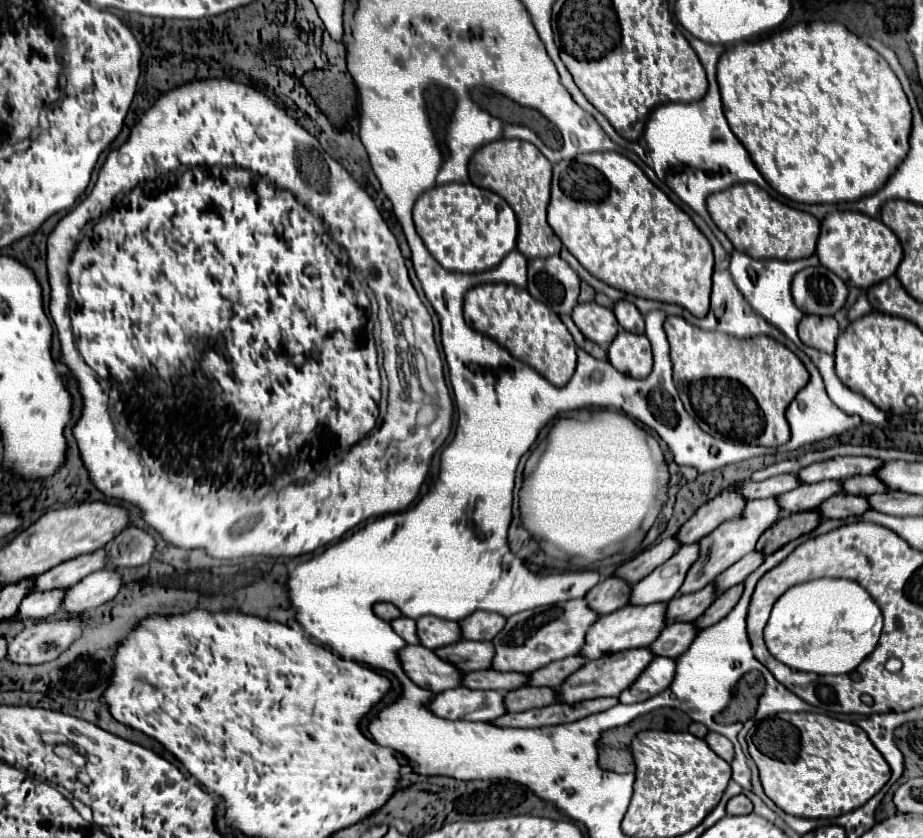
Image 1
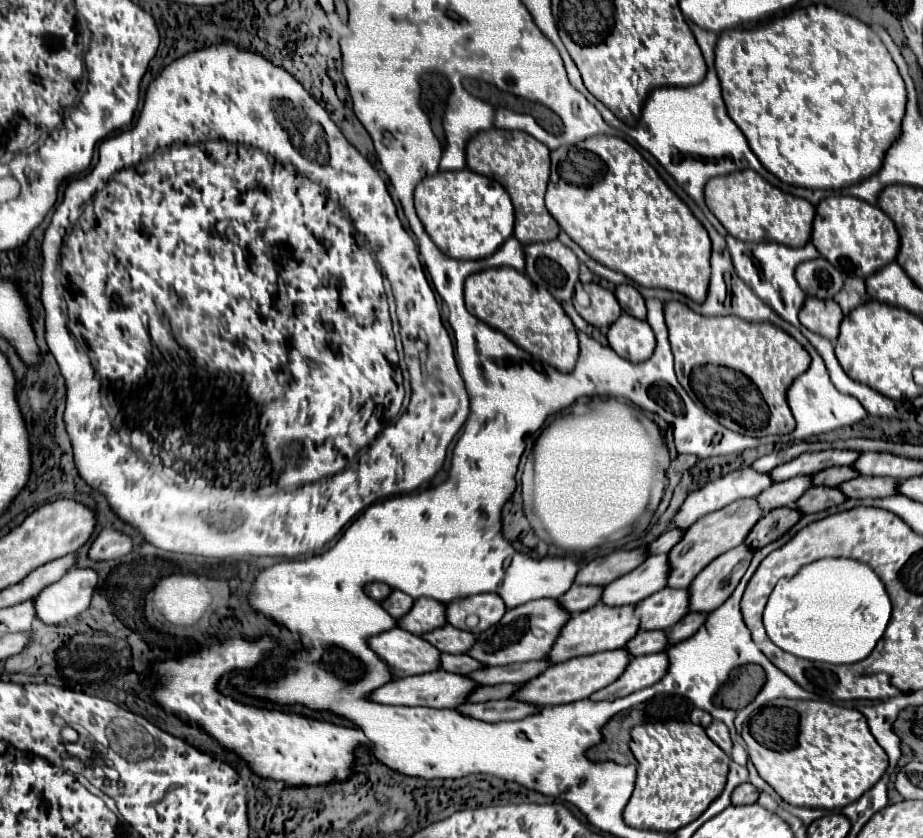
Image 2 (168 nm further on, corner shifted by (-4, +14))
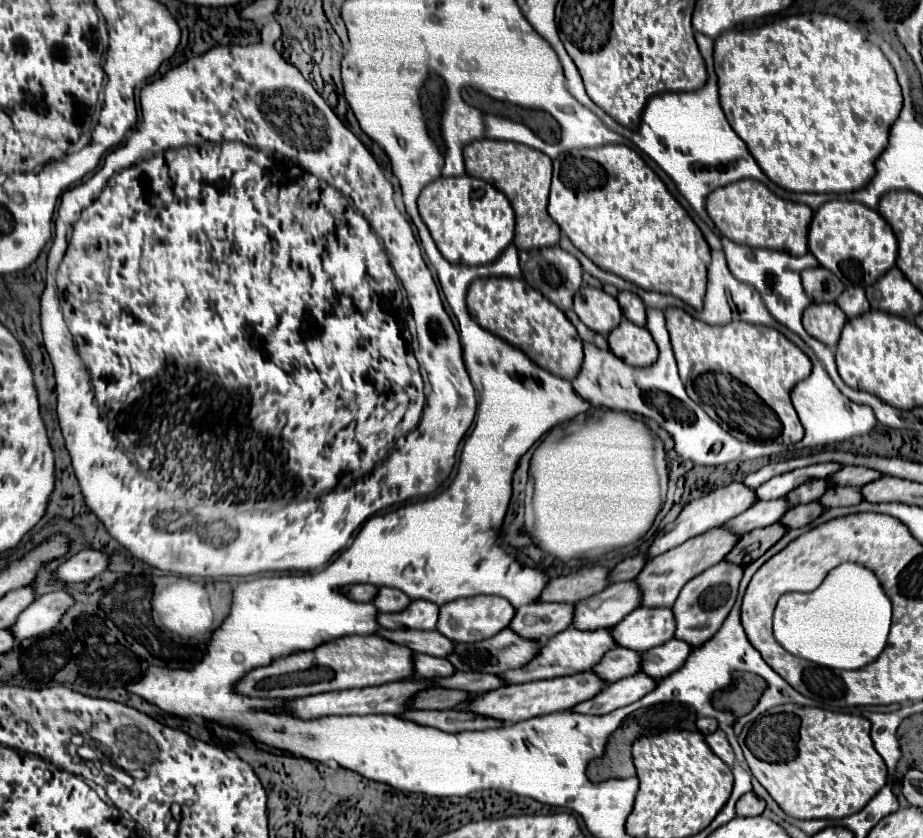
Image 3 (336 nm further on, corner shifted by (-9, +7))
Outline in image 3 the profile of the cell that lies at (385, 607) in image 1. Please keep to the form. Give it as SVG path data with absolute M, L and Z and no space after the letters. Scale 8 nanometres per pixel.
M354 584L348 588L342 588L342 592L356 602L372 602L376 598L374 594L378 592L378 588L372 584Z

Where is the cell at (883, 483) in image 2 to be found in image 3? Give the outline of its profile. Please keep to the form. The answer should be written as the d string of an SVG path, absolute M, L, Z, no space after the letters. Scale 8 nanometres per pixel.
M830 486L826 494L820 498L822 506L834 508L834 506L854 506L864 502L864 496L854 486Z

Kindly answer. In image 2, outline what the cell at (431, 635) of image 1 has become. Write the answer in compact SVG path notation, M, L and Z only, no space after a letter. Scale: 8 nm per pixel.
M421 597L415 599L413 609L409 609L409 613L401 617L401 621L397 621L397 627L415 635L423 635L437 627L443 627L445 623L445 605L437 599Z

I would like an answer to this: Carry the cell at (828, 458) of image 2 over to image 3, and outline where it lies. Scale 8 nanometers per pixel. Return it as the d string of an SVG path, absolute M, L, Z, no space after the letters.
M812 464L812 466L804 466L780 476L774 476L772 480L768 480L766 484L762 484L760 488L756 488L758 500L776 500L776 498L784 498L790 490L794 490L798 484L804 484L806 480L816 480L816 478L828 478L830 474L838 472L842 468L842 464Z

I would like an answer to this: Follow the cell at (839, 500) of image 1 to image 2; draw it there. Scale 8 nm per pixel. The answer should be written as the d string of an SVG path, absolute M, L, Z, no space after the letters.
M809 487L805 495L801 495L795 503L795 509L801 511L803 515L807 513L817 513L827 507L843 503L845 497L837 487Z

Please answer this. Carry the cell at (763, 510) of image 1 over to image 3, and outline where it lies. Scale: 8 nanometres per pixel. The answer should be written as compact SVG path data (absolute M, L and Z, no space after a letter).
M718 526L652 558L650 564L646 564L642 574L636 578L642 588L642 606L672 606L680 590L684 588L684 584L690 582L694 576L702 574L704 570L708 570L710 566L722 562L726 554L738 544L738 540L740 536L736 532L730 532L730 528Z

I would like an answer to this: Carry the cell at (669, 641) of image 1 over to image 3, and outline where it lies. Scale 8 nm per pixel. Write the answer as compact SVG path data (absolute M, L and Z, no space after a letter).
M614 646L606 656L600 660L600 664L594 666L594 672L602 676L606 682L614 682L626 676L632 676L642 666L642 652L628 650L622 646Z

